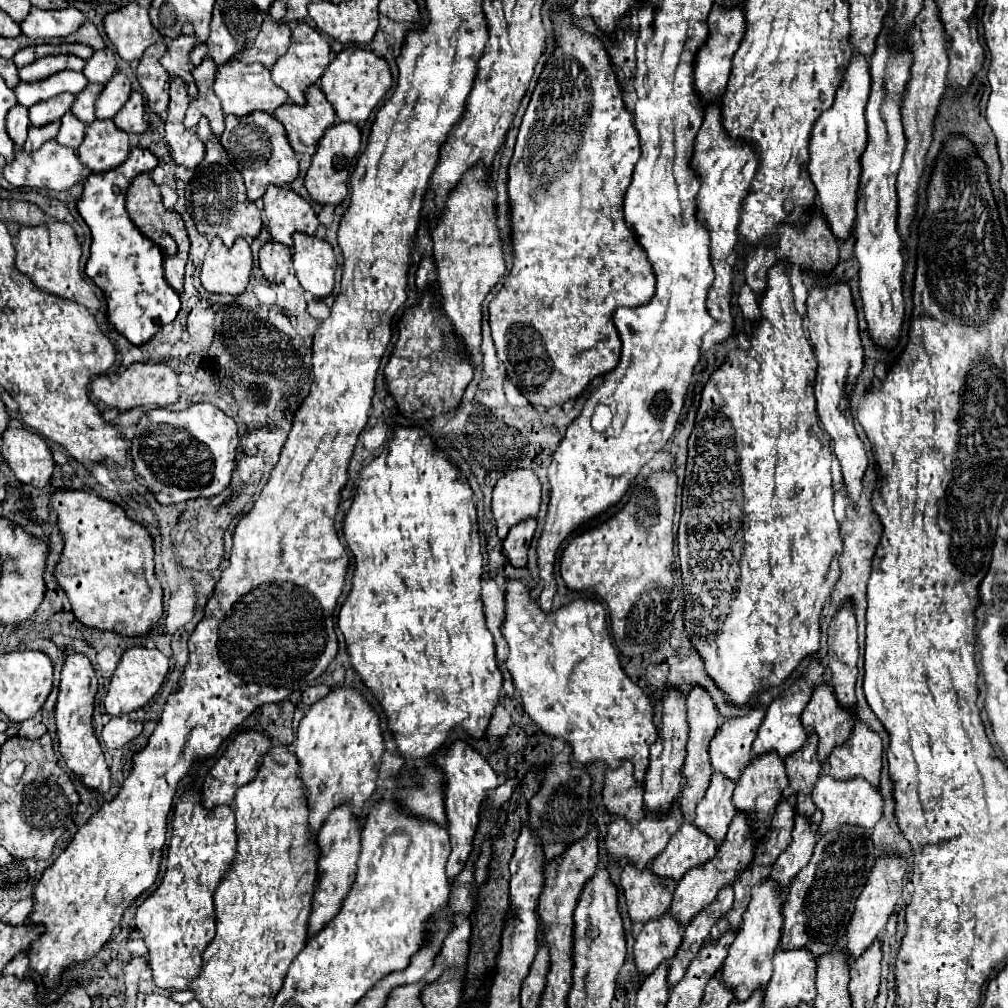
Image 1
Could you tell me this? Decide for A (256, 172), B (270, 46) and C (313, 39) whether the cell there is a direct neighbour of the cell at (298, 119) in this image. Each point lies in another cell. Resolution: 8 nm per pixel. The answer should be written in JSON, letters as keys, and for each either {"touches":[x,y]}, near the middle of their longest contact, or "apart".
{"A":{"touches":[286,135]},"B":"apart","C":{"touches":[305,96]}}

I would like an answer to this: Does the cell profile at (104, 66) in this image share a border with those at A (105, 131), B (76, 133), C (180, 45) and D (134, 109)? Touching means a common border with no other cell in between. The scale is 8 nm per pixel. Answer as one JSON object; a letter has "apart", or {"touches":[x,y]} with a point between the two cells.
{"A":"apart","B":"apart","C":"apart","D":"apart"}

